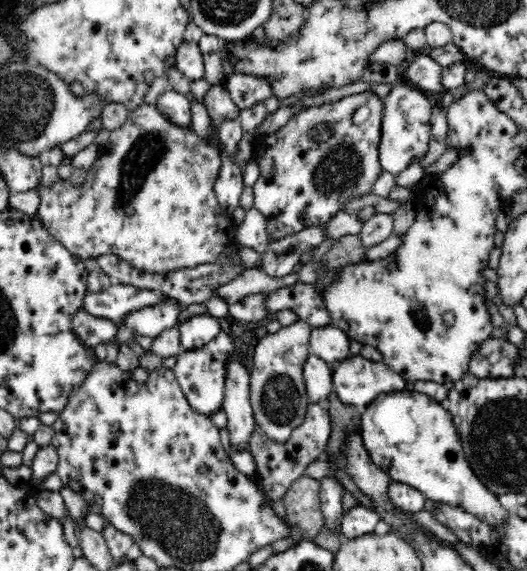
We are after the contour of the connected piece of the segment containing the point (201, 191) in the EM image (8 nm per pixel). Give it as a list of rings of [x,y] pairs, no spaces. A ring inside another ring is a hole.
[[[143,104],[137,106],[134,110],[130,110],[125,123],[117,129],[111,130],[108,144],[99,148],[99,155],[95,163],[88,169],[86,180],[80,185],[72,183],[68,179],[59,177],[57,181],[51,185],[39,184],[36,187],[39,194],[39,208],[37,209],[37,217],[41,219],[45,228],[57,239],[69,253],[83,260],[100,257],[101,255],[112,254],[129,263],[131,267],[143,274],[149,276],[164,275],[170,272],[192,269],[202,264],[217,263],[221,257],[221,249],[223,245],[228,245],[233,240],[234,225],[230,216],[221,213],[219,201],[213,191],[214,183],[219,175],[221,159],[221,150],[219,146],[205,140],[205,135],[199,136],[192,126],[177,125],[163,117],[156,108],[156,105]]]

